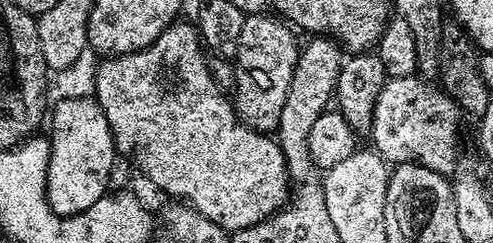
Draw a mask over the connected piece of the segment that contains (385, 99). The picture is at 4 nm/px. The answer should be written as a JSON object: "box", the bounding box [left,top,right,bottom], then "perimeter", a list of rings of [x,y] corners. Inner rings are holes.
{"box":[370,74,461,175],"perimeter":[[[413,74],[389,77],[377,96],[370,129],[375,151],[392,164],[416,161],[441,174],[451,175],[458,160],[461,107],[441,87]]]}

